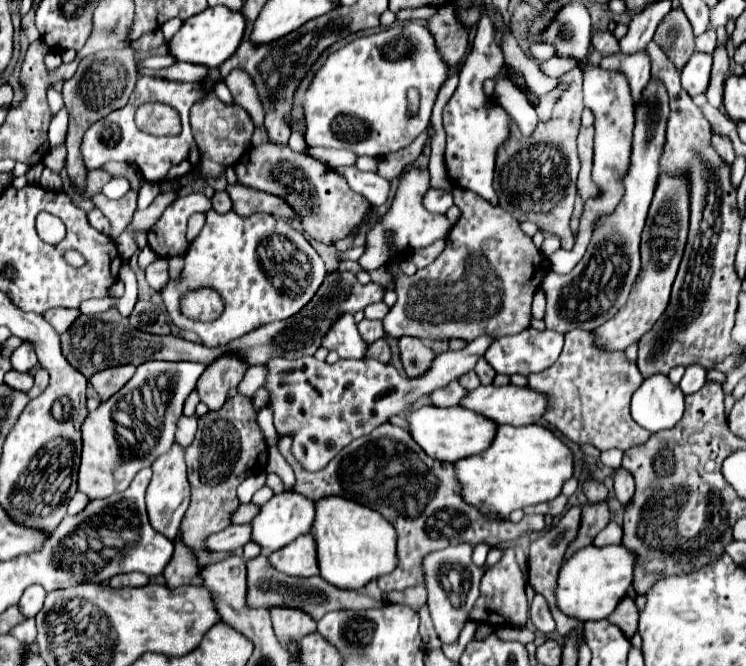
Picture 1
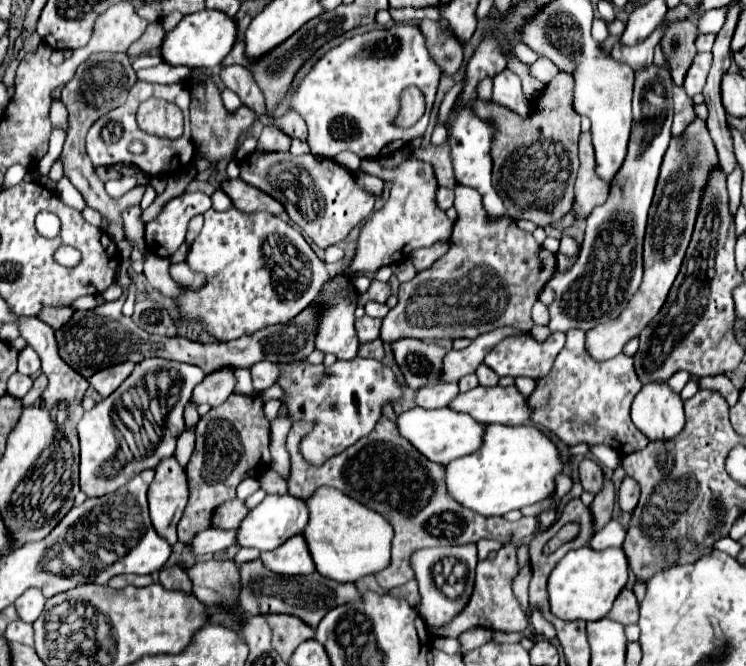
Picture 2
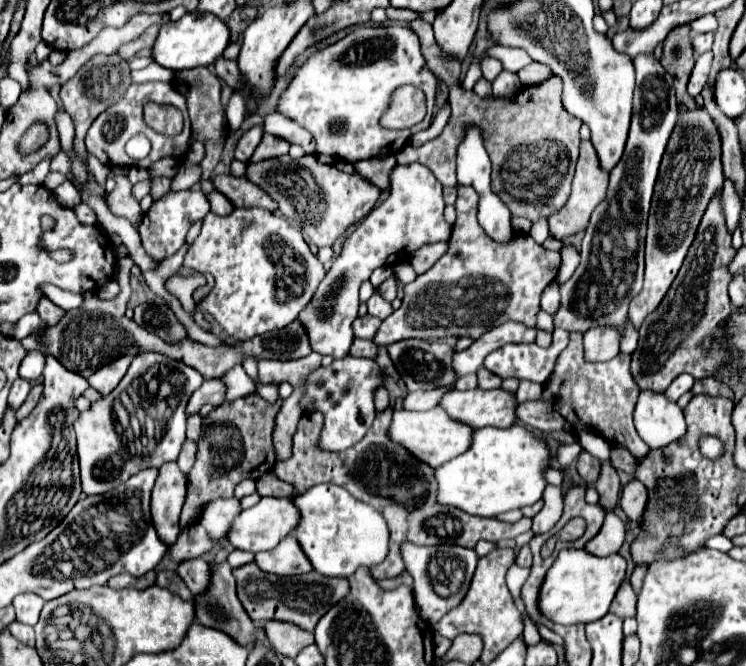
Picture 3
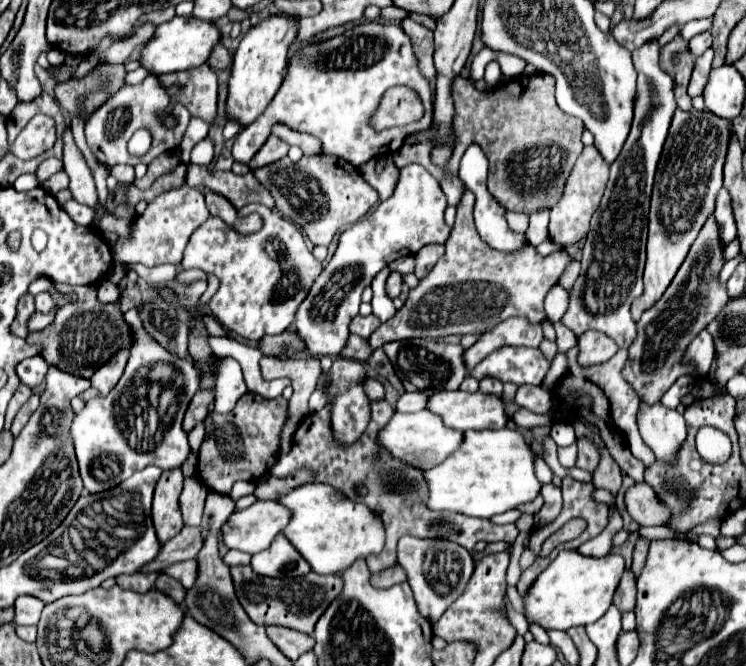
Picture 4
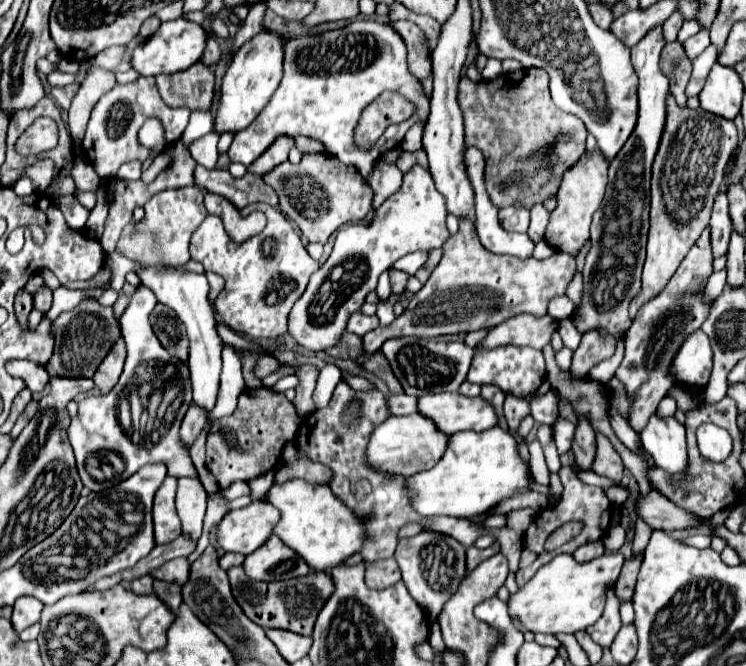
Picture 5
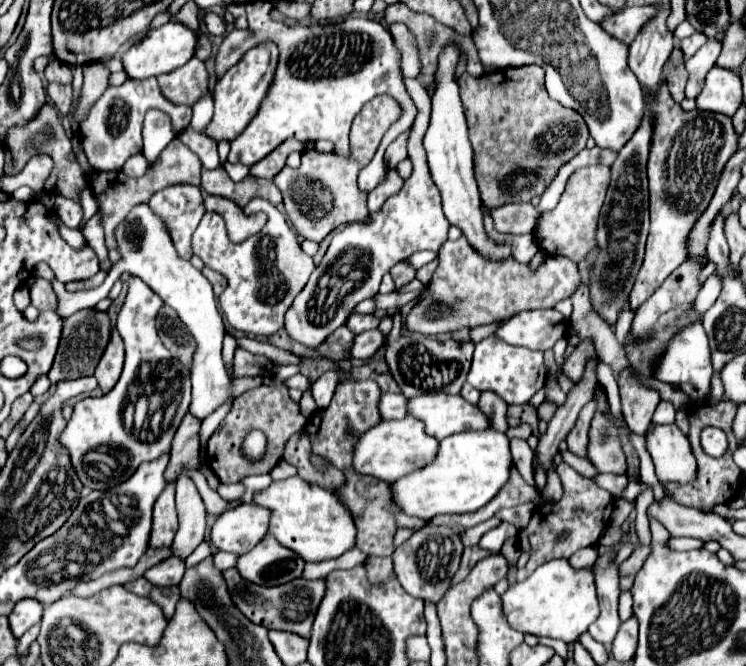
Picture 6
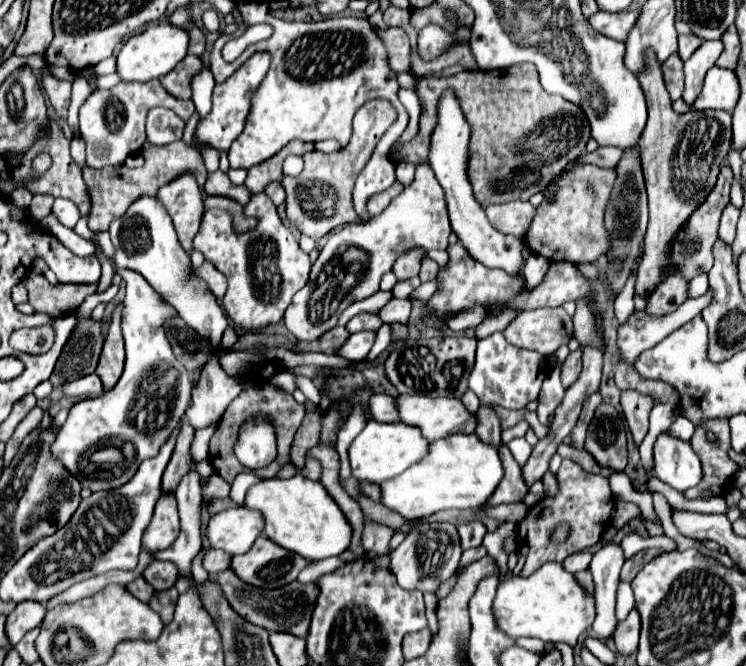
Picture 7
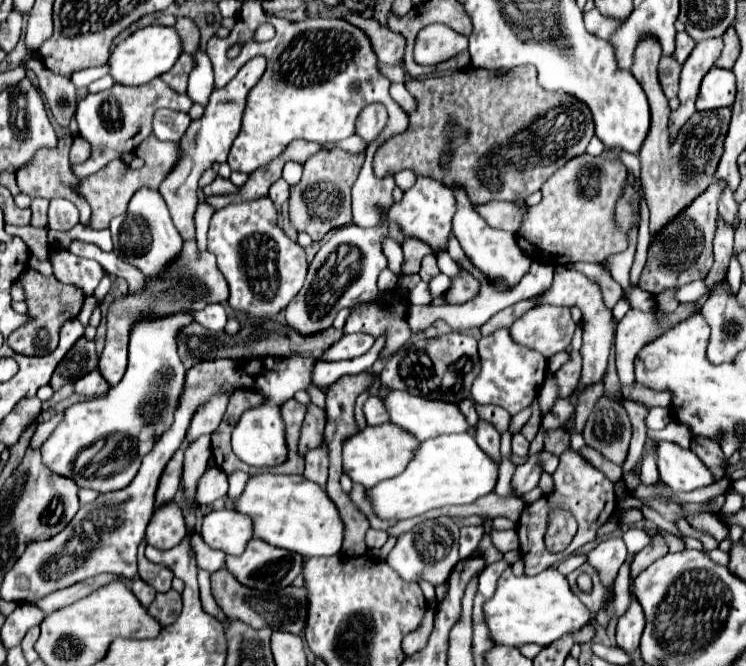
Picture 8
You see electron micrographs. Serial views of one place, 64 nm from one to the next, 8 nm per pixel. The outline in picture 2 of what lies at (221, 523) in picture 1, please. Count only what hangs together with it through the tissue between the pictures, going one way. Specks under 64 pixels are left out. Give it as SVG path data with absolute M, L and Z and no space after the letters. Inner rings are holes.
M232 394L224 404L212 408L196 426L196 450L188 462L190 498L178 522L178 540L188 542L196 532L210 528L210 516L216 506L236 498L236 486L252 472L262 474L270 468L270 422L264 416L260 396Z

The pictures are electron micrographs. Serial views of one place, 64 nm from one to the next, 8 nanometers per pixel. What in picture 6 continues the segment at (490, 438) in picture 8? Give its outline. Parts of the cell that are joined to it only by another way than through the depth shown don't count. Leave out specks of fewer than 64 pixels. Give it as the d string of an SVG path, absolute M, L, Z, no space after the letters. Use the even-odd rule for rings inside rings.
M484 392L484 394L480 396L478 408L486 414L492 430L504 432L504 430L508 428L508 424L506 424L506 404L504 404L504 400L500 400L498 396L492 396L492 392Z

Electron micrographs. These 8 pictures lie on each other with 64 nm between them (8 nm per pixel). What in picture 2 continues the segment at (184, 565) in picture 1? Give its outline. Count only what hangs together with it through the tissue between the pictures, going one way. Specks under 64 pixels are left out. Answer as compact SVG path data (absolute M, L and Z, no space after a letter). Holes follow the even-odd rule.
M180 566L160 570L158 582L166 590L180 590L180 592L186 592L186 594L192 592L192 584L188 584L188 576L184 576L184 568L180 568Z

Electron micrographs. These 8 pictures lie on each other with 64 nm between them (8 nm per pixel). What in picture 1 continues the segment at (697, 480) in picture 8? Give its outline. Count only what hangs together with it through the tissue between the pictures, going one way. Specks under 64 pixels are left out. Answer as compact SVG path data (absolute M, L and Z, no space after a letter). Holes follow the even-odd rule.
M650 376L632 396L632 418L644 430L656 434L672 430L684 414L684 394L668 376Z

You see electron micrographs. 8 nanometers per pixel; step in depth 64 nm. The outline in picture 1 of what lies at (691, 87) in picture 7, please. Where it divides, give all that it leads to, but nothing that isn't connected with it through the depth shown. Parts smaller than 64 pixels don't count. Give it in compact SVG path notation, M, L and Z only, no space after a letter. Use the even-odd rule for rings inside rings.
M696 52L690 62L682 70L682 88L690 94L704 94L708 88L710 78L710 66L712 66L712 54L700 54Z

